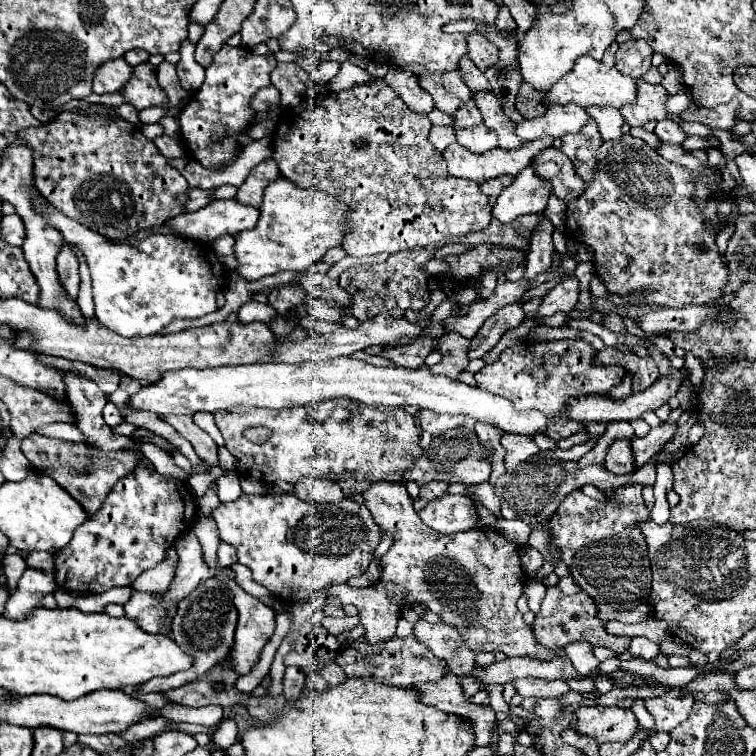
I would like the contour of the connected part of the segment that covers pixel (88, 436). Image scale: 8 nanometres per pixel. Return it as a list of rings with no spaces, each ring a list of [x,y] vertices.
[[[66,372],[64,382],[68,386],[68,402],[74,412],[74,424],[80,428],[86,446],[96,450],[120,450],[130,446],[130,438],[118,436],[102,418],[106,396],[96,382],[86,380],[76,372]]]

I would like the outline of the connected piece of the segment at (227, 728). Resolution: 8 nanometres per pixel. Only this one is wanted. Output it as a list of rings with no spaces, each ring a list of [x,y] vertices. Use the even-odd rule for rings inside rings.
[[[224,719],[212,735],[214,748],[226,749],[237,741],[238,729],[235,722],[228,722]]]

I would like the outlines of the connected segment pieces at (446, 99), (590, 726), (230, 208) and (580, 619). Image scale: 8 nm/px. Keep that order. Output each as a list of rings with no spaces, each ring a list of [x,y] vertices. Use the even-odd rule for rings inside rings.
[[[458,70],[420,76],[418,84],[422,84],[422,88],[428,94],[432,94],[432,98],[436,102],[436,108],[450,114],[450,116],[456,112],[456,108],[460,104],[464,104],[472,98],[472,92],[462,82],[462,76],[460,76]]]
[[[580,706],[576,712],[576,730],[592,736],[598,744],[604,742],[628,742],[636,730],[638,720],[632,710],[620,710],[618,706]]]
[[[214,200],[212,204],[196,210],[178,214],[168,222],[168,226],[184,236],[202,242],[212,242],[222,234],[236,236],[242,230],[254,228],[260,212],[252,206],[232,200]]]
[[[550,586],[548,594],[542,602],[542,610],[534,620],[534,636],[546,648],[560,648],[560,646],[570,644],[574,640],[586,640],[592,646],[606,646],[614,652],[626,652],[630,638],[626,638],[626,636],[620,638],[620,636],[608,634],[604,630],[604,622],[596,616],[596,612],[598,612],[598,608],[588,594],[578,592],[574,596],[564,596],[558,586]]]

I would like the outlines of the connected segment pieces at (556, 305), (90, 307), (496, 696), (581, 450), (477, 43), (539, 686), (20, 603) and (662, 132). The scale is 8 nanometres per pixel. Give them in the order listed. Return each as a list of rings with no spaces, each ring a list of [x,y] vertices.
[[[568,276],[564,280],[560,280],[542,298],[542,304],[540,304],[540,308],[538,308],[536,314],[540,314],[540,316],[552,316],[556,312],[570,312],[574,308],[574,304],[578,302],[578,294],[580,294],[578,278]]]
[[[65,242],[66,246],[72,248],[79,261],[79,275],[80,275],[80,288],[77,297],[77,304],[81,308],[82,314],[86,318],[94,318],[94,302],[92,296],[92,279],[90,276],[89,268],[86,264],[86,259],[83,254],[78,254],[78,248],[73,244]]]
[[[478,682],[478,686],[480,686],[480,690],[484,690],[486,694],[488,694],[488,700],[490,700],[490,706],[494,708],[494,710],[504,710],[504,712],[508,712],[510,708],[508,708],[508,704],[506,704],[506,700],[502,698],[502,686],[486,686],[484,682]]]
[[[586,442],[586,444],[578,444],[578,446],[570,448],[570,450],[552,450],[552,454],[556,458],[562,458],[562,460],[578,460],[578,458],[582,458],[594,446],[596,446],[596,442]]]
[[[468,34],[466,36],[466,44],[468,44],[468,56],[470,60],[484,72],[486,68],[490,68],[494,62],[498,62],[498,50],[494,44],[490,44],[484,36],[480,34]]]
[[[524,678],[524,680],[514,680],[514,686],[518,694],[522,694],[524,698],[530,698],[530,696],[532,698],[558,698],[570,690],[564,680],[546,682],[546,680]]]
[[[26,568],[10,600],[6,602],[4,614],[12,620],[26,618],[34,608],[40,606],[40,600],[46,592],[56,592],[56,582],[52,576],[46,576],[42,570]]]
[[[662,120],[662,122],[658,122],[656,128],[654,128],[654,134],[662,142],[668,142],[668,144],[682,144],[688,138],[686,132],[680,128],[680,124],[674,122],[674,120]]]

